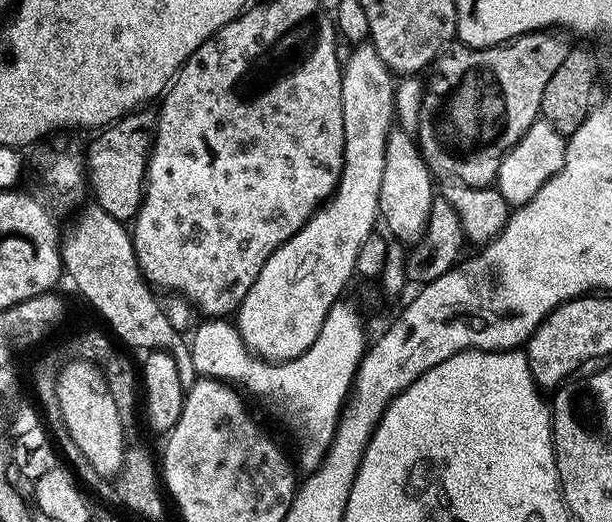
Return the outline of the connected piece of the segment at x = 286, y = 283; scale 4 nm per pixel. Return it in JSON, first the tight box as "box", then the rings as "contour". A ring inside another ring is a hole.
{"box":[235,44,395,362],"contour":[[[361,44],[344,63],[341,75],[345,165],[329,201],[318,206],[299,232],[295,232],[263,264],[263,272],[251,284],[247,296],[235,311],[235,325],[250,354],[267,362],[286,362],[298,358],[319,336],[327,312],[342,297],[345,285],[355,278],[359,248],[375,233],[379,222],[379,184],[383,184],[383,164],[389,150],[389,131],[395,126],[395,78],[379,58],[372,44]]]}

